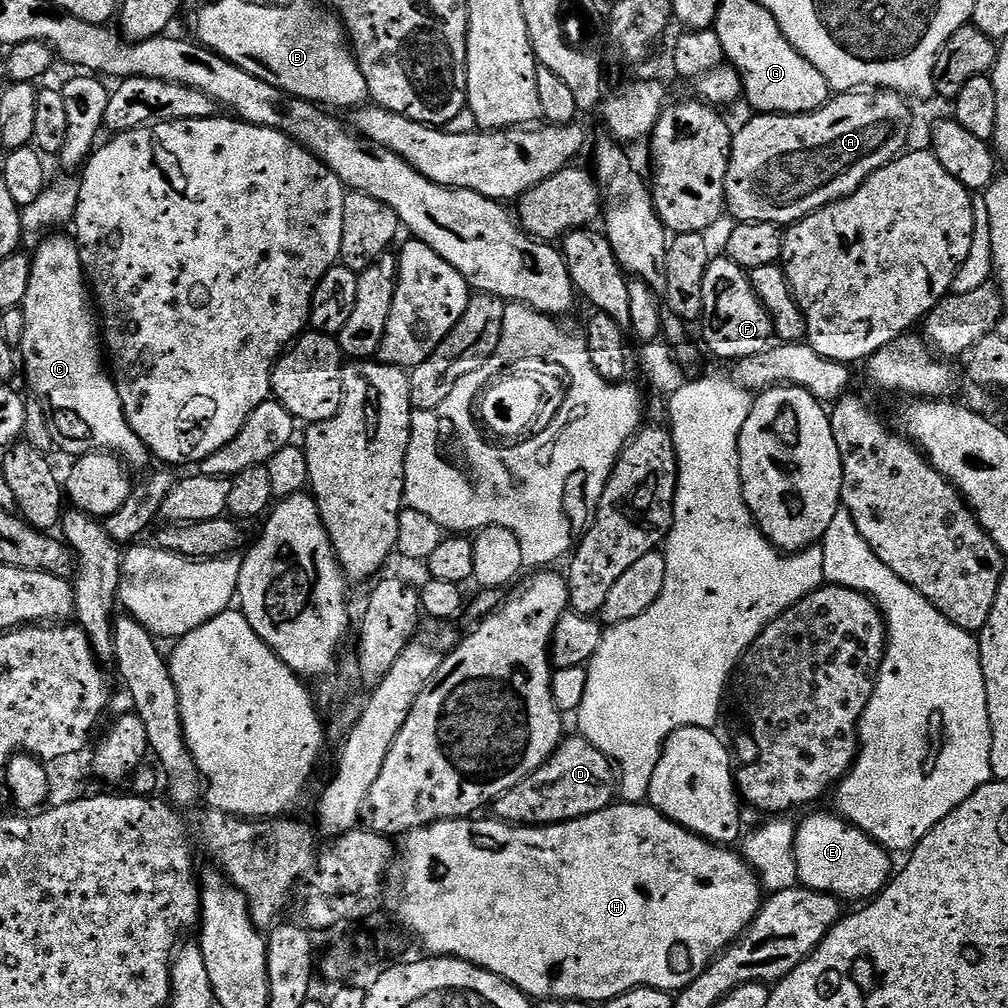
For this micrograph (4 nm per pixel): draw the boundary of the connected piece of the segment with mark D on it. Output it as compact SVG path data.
M579 734L569 735L557 744L542 767L534 770L518 786L506 790L494 801L495 819L505 824L561 824L594 814L608 807L618 796L618 772L608 757Z

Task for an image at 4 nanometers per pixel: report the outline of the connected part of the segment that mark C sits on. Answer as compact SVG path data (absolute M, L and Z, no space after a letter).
M52 234L40 244L32 259L30 286L23 302L25 333L18 347L22 357L22 376L32 387L31 395L41 401L50 413L50 423L54 429L54 440L72 458L79 458L87 452L107 450L120 457L129 469L149 467L150 453L142 438L134 434L124 413L122 398L118 398L116 381L106 367L106 352L102 347L102 332L98 327L98 316L90 303L90 288L86 283L84 267L80 261L80 248L71 235Z

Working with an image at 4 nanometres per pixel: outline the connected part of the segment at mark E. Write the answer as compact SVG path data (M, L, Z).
M812 814L799 821L795 834L795 866L797 881L816 892L827 892L837 899L868 900L883 891L891 879L891 855L876 840L843 817Z

